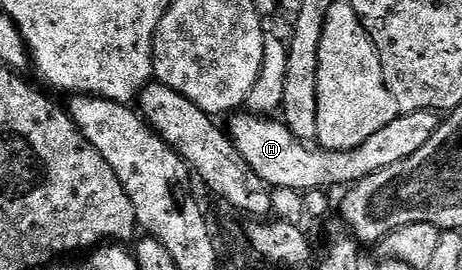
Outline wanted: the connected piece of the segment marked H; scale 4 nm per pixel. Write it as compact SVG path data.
M432 109L401 113L383 131L375 131L367 143L359 143L359 147L347 151L310 147L285 126L284 121L269 115L237 111L228 118L227 132L235 143L239 155L251 163L251 171L259 175L265 184L278 189L291 187L306 191L308 189L332 190L332 185L352 186L367 179L367 175L375 175L375 171L383 171L383 167L391 167L391 163L399 163L410 155L415 155L419 147L424 147L427 139L435 135L441 126L442 118Z

